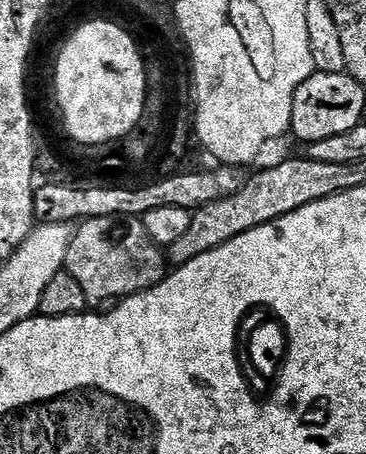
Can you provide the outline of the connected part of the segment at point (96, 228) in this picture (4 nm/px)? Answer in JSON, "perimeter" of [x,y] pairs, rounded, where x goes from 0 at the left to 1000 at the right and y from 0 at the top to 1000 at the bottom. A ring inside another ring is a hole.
{"perimeter":[[[281,476],[227,487],[199,509],[175,588],[213,612],[243,672],[262,674],[281,661],[325,665],[342,652],[418,634],[451,612],[448,581],[451,548],[418,533],[385,478]]]}

